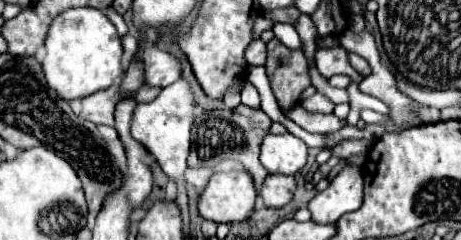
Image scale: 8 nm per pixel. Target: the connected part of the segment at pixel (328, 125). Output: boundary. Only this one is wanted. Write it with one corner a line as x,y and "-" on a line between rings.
301,104
285,108
283,114
289,120
293,120
297,126
301,126
303,130
313,134
329,134
343,128
343,120
339,120
335,114
315,114
305,110

